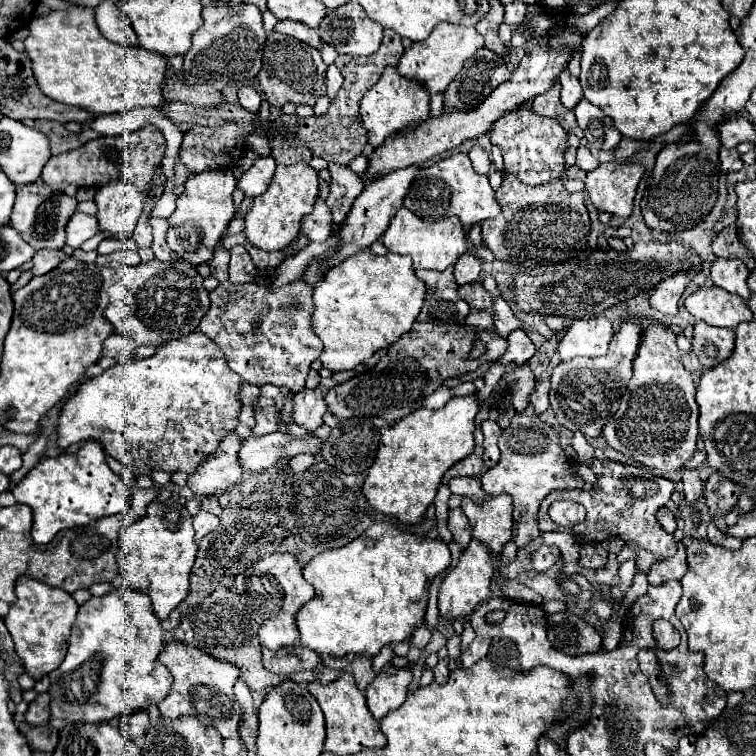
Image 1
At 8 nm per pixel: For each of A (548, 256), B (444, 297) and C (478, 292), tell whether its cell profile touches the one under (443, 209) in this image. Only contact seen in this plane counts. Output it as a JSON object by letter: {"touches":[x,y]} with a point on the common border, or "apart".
{"A":{"touches":[499,207]},"B":"apart","C":"apart"}

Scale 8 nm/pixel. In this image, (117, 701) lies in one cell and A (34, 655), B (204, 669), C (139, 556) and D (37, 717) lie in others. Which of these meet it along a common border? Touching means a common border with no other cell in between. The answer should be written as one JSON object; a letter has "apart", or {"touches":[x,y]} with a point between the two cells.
{"A":{"touches":[67,642]},"B":{"touches":[168,670]},"C":{"touches":[143,593]},"D":{"touches":[49,704]}}

